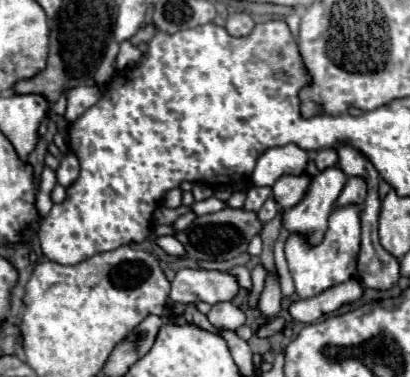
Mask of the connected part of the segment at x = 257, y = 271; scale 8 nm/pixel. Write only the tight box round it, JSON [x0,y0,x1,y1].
[249,266,265,306]

